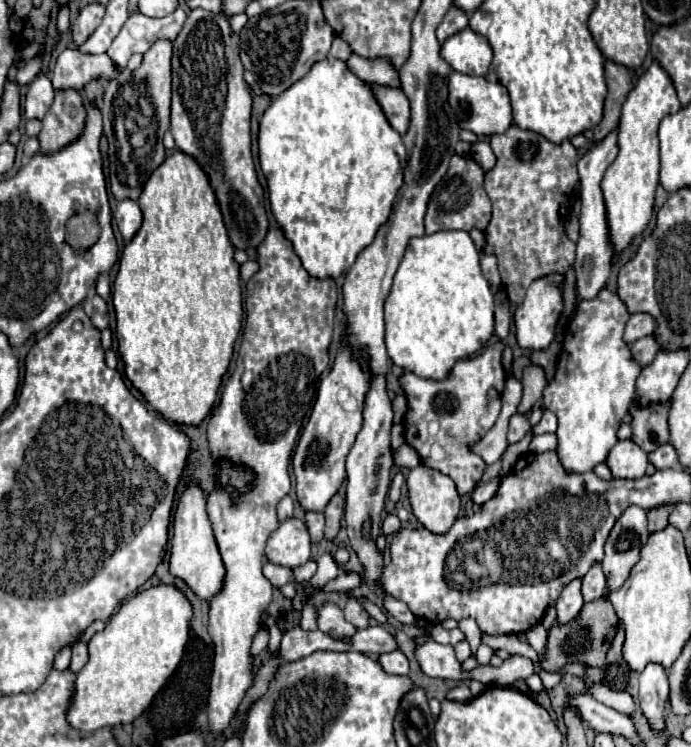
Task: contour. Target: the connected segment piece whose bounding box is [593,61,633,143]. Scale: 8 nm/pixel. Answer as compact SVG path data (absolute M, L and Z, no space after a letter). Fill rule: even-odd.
M611 61L605 63L605 81L607 81L607 99L605 99L605 117L601 123L593 129L593 143L605 139L617 125L619 125L619 115L621 115L621 105L627 97L627 93L633 89L631 75L627 67L615 65Z

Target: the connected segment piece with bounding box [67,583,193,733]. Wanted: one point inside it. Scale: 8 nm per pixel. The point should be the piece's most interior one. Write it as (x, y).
(129, 661)

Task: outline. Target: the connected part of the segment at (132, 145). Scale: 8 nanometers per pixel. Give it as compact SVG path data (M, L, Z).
M159 39L143 55L139 69L121 71L121 75L105 87L99 107L109 141L109 185L117 201L137 199L147 177L165 161L163 133L169 129L171 53L173 43L169 39Z

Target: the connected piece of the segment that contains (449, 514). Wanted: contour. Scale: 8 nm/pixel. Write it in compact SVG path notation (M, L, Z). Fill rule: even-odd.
M417 465L407 475L407 487L409 487L409 503L417 521L435 535L447 533L461 511L461 497L455 489L455 483L441 471L435 471L427 465Z

